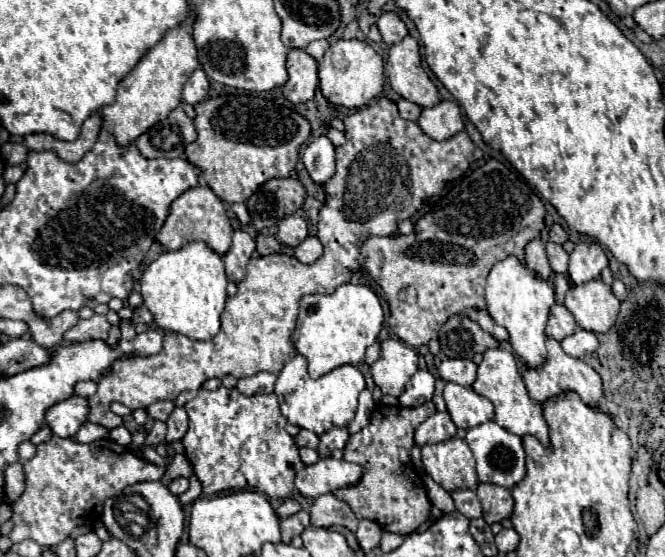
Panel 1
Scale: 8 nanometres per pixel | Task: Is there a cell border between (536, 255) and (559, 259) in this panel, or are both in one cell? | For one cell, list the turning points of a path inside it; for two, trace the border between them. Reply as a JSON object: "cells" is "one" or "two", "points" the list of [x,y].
{"cells":"two","points":[[545,244],[546,254],[550,266],[552,267],[552,270],[555,272],[555,275]]}

